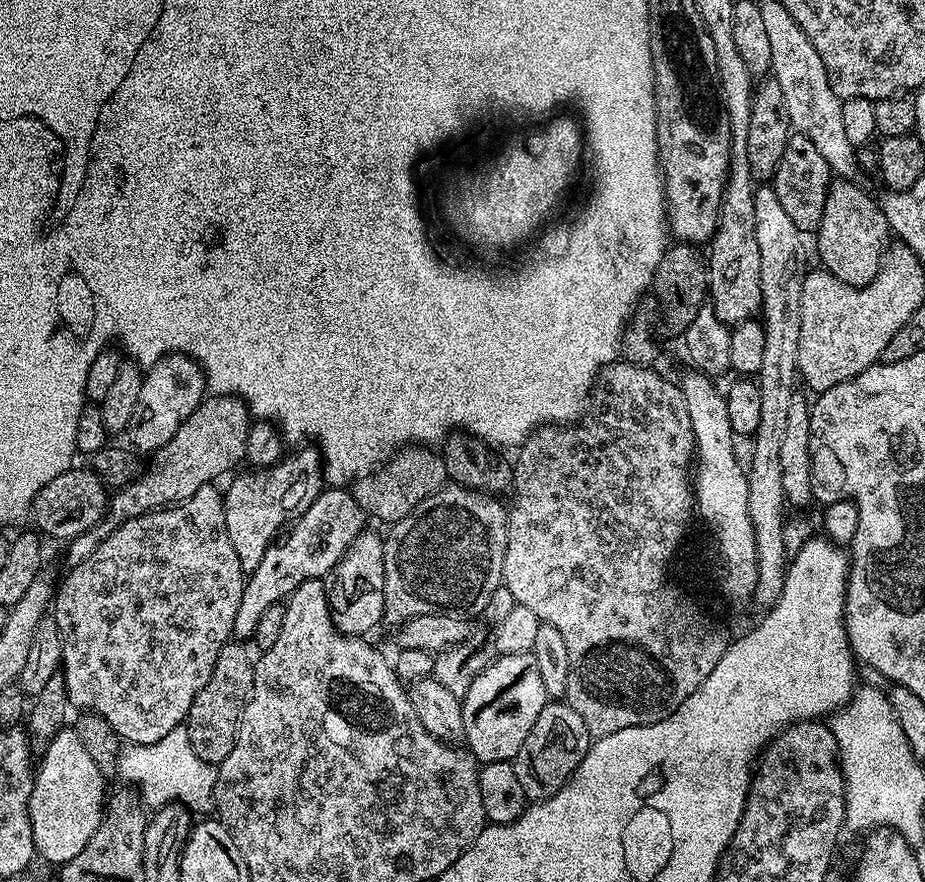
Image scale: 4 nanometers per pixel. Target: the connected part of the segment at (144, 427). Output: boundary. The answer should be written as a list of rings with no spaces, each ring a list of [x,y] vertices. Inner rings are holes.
[[[169,352],[144,372],[142,390],[134,406],[134,418],[128,424],[127,443],[137,453],[154,454],[174,438],[178,426],[190,418],[190,414],[206,396],[206,376],[199,364],[183,352]]]

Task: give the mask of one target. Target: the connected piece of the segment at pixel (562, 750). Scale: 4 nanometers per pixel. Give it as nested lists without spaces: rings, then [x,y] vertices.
[[[566,702],[545,704],[534,726],[530,726],[526,742],[522,742],[522,750],[515,760],[511,761],[514,774],[518,774],[518,782],[522,785],[525,801],[548,800],[555,794],[582,762],[588,752],[589,743],[586,722],[578,718],[578,710],[574,710]]]

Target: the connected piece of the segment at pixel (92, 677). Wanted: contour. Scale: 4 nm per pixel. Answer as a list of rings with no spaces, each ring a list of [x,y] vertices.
[[[215,483],[207,484],[181,504],[156,508],[153,512],[122,522],[122,526],[112,531],[83,562],[71,565],[67,569],[68,577],[62,582],[59,581],[54,597],[54,619],[62,634],[62,675],[68,703],[73,709],[80,708],[76,710],[87,710],[106,718],[106,722],[110,722],[110,726],[114,726],[114,730],[120,735],[121,741],[128,744],[153,744],[166,738],[170,730],[181,727],[188,719],[188,711],[198,690],[202,690],[202,686],[210,682],[210,674],[214,674],[218,650],[222,650],[222,646],[226,646],[233,639],[234,614],[238,614],[238,602],[242,602],[246,574],[238,562],[238,554],[234,552],[234,542],[230,542],[230,534],[226,534],[224,492],[216,487]]]

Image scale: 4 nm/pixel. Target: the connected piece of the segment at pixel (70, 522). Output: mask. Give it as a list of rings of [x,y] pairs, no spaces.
[[[73,466],[58,474],[54,482],[46,482],[46,486],[42,486],[42,490],[34,498],[30,516],[31,519],[36,519],[35,527],[45,537],[57,536],[63,542],[68,542],[73,536],[89,532],[104,517],[108,511],[109,499],[109,489],[100,481],[97,472],[88,466]]]

